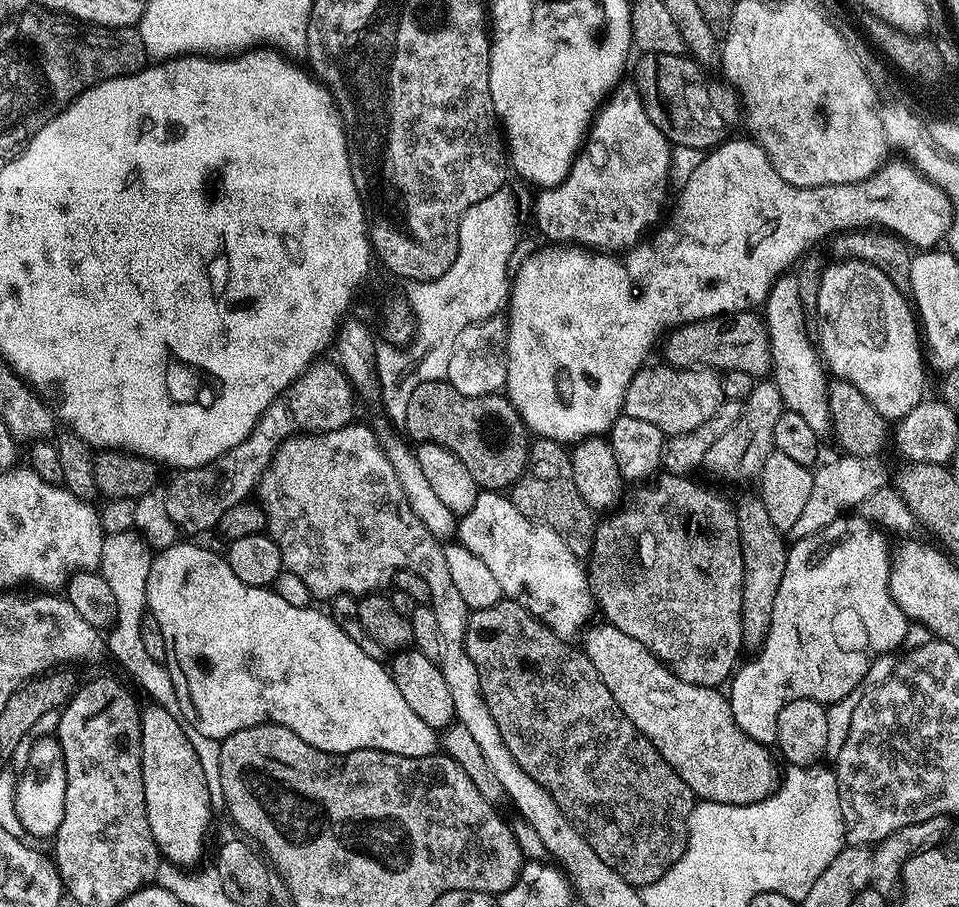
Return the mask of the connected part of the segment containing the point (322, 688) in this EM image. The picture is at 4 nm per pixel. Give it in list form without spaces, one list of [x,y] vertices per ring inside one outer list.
[[[177,542],[169,548],[159,549],[152,557],[152,565],[150,566],[149,578],[146,581],[146,598],[148,599],[147,611],[157,620],[159,628],[162,629],[162,638],[166,641],[166,676],[172,679],[172,692],[176,695],[178,703],[184,707],[186,723],[194,726],[194,730],[198,730],[198,734],[202,734],[211,740],[225,740],[230,734],[234,734],[238,730],[246,730],[250,726],[258,726],[259,724],[281,724],[286,726],[286,730],[294,730],[294,734],[298,734],[298,738],[302,738],[302,742],[310,742],[310,746],[314,746],[323,752],[353,752],[354,750],[382,750],[390,754],[402,754],[406,758],[422,758],[423,756],[435,756],[438,752],[438,732],[437,729],[426,726],[426,722],[422,722],[422,718],[418,718],[418,714],[414,714],[414,710],[410,710],[408,703],[402,699],[402,693],[398,691],[398,686],[394,686],[394,678],[391,671],[381,661],[374,658],[366,658],[366,654],[362,654],[362,649],[355,642],[350,642],[350,638],[346,638],[346,634],[341,628],[332,621],[331,615],[327,611],[319,612],[316,606],[299,608],[298,606],[289,606],[283,598],[278,598],[278,594],[272,588],[255,588],[254,586],[246,586],[246,582],[242,582],[235,576],[234,570],[230,570],[227,559],[223,555],[220,556],[216,552],[211,552],[208,548],[203,548],[200,544],[183,544]]]

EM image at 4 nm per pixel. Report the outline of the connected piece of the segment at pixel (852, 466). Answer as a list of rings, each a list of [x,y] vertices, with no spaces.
[[[847,454],[841,455],[841,457],[841,460],[832,460],[829,464],[821,463],[812,472],[813,486],[810,489],[810,498],[803,507],[798,522],[795,522],[790,531],[793,537],[803,538],[814,535],[818,530],[830,526],[830,522],[839,520],[842,514],[859,508],[875,492],[885,487],[883,474],[870,464],[872,462]]]

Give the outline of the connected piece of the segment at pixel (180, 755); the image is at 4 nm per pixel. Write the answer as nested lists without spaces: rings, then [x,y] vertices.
[[[144,704],[140,713],[140,749],[142,750],[142,782],[146,790],[146,814],[150,818],[150,834],[160,848],[160,855],[169,864],[192,866],[204,848],[204,835],[212,820],[214,808],[206,786],[202,762],[184,733],[184,724],[176,721],[176,716],[160,704]]]

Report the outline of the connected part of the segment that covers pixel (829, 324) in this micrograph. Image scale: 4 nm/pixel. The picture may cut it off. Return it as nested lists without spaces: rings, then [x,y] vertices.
[[[836,260],[832,264],[829,263],[825,267],[824,273],[820,275],[818,302],[814,309],[814,315],[816,315],[814,332],[815,335],[816,332],[820,335],[818,351],[823,363],[826,365],[827,371],[837,379],[845,380],[854,386],[858,386],[858,390],[862,390],[862,394],[866,394],[866,402],[870,402],[870,406],[874,406],[874,410],[878,410],[878,414],[882,414],[885,421],[895,422],[901,420],[906,414],[910,414],[910,410],[914,410],[914,406],[918,406],[921,400],[925,399],[924,368],[926,372],[926,356],[922,351],[922,333],[918,327],[918,317],[913,305],[910,303],[909,297],[898,286],[894,286],[894,282],[890,282],[890,278],[886,278],[886,274],[882,274],[882,270],[878,270],[878,266],[867,264],[861,260]]]

